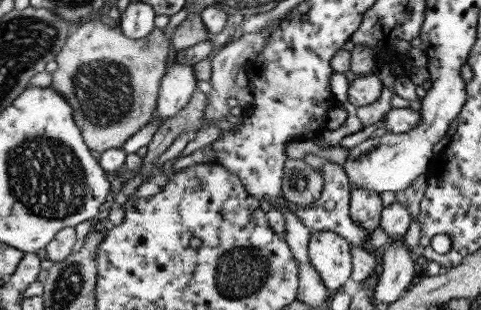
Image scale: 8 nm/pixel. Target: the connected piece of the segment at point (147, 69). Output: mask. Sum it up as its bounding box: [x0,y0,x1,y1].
[51,17,173,153]

